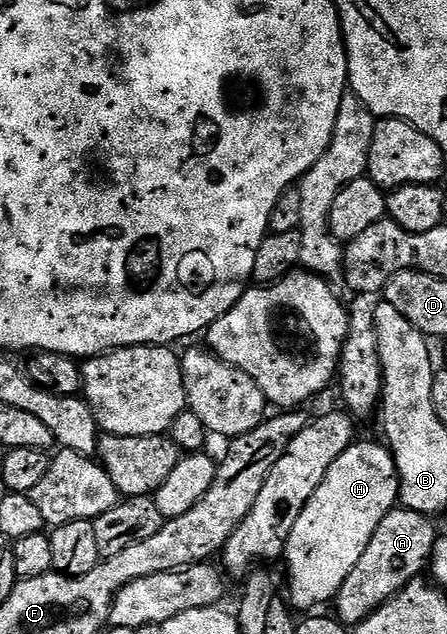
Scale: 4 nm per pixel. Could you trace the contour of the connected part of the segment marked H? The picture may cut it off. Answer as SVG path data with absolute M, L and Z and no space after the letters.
M360 442L348 446L343 456L339 456L339 460L331 464L323 484L319 484L315 496L307 500L307 508L303 508L299 520L295 520L295 528L291 528L291 536L285 539L283 562L289 565L287 598L294 611L313 612L316 611L313 610L316 606L321 606L324 602L332 603L336 599L343 580L347 580L351 568L359 564L359 556L367 552L367 544L371 544L375 528L379 528L383 516L387 516L398 505L400 480L397 476L396 460L389 446L381 442L381 446L377 442Z

